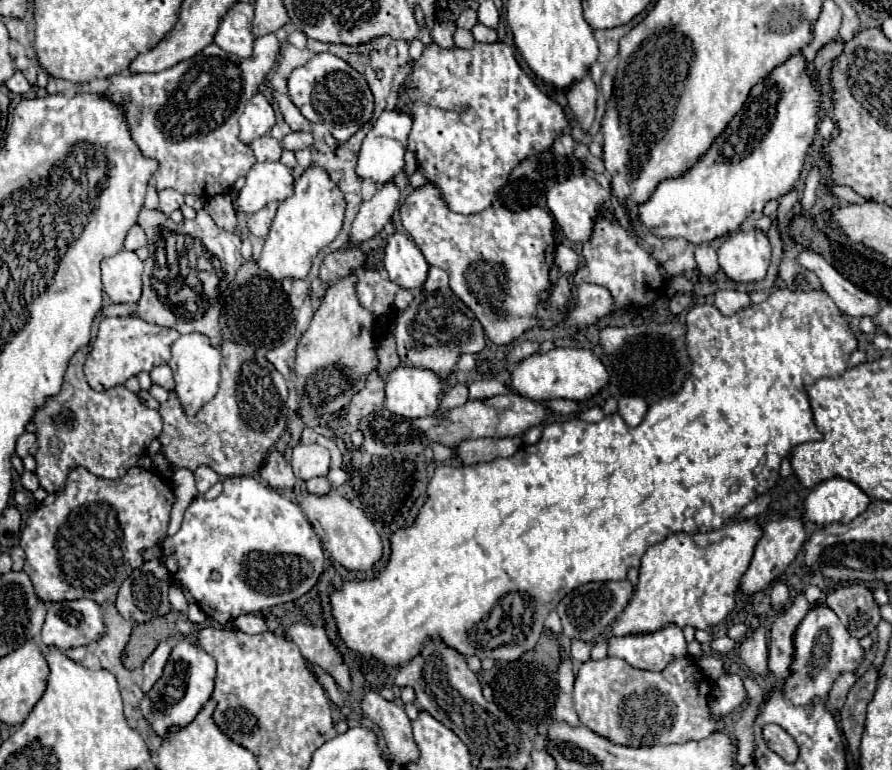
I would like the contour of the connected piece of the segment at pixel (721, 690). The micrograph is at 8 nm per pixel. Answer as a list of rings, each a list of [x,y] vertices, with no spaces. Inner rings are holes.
[[[737,674],[723,676],[713,684],[711,712],[715,714],[715,718],[719,718],[719,714],[729,714],[745,700],[747,700],[747,692],[745,692],[743,680]]]

